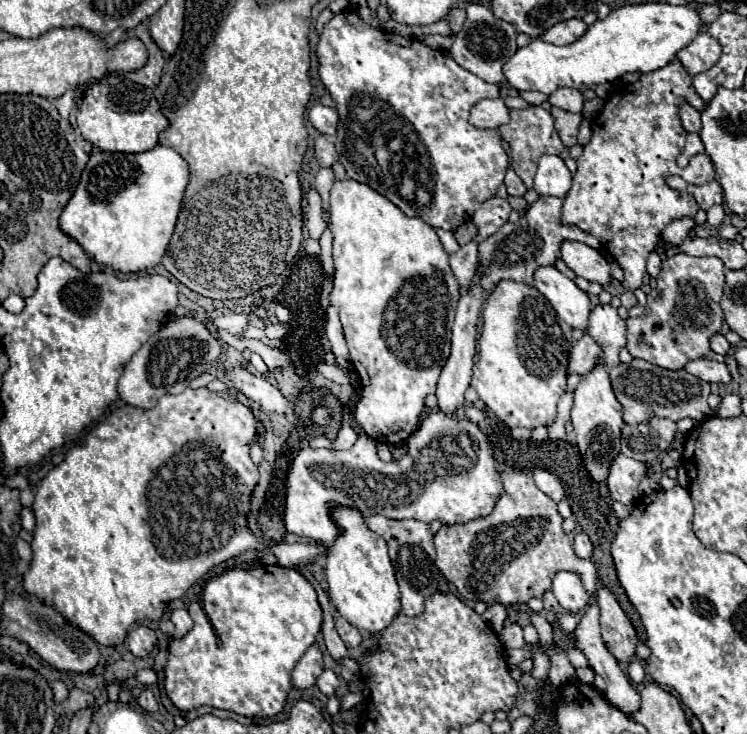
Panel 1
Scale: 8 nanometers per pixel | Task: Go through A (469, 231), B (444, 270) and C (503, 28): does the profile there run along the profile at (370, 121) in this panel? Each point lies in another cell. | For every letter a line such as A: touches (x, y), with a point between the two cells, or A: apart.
A: touches (461, 225)
B: touches (392, 202)
C: touches (471, 72)

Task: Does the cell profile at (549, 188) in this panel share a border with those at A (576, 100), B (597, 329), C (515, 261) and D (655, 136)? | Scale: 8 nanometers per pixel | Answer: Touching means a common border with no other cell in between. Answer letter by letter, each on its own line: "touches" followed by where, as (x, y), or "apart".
A: apart
B: apart
C: touches (552, 195)
D: touches (570, 187)

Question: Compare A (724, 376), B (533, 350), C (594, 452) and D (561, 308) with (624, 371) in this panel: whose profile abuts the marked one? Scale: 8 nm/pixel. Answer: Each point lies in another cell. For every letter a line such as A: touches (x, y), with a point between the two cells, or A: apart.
A: touches (696, 376)
B: apart
C: touches (615, 396)
D: apart

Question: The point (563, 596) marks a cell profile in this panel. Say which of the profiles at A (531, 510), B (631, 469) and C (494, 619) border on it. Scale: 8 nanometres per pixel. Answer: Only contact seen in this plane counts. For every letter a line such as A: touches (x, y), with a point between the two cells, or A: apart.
A: touches (579, 577)
B: apart
C: apart

